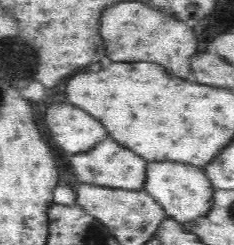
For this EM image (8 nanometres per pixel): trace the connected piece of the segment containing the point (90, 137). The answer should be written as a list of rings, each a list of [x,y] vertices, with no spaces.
[[[67,103],[47,107],[43,123],[49,139],[67,153],[86,152],[107,137],[99,121]]]

